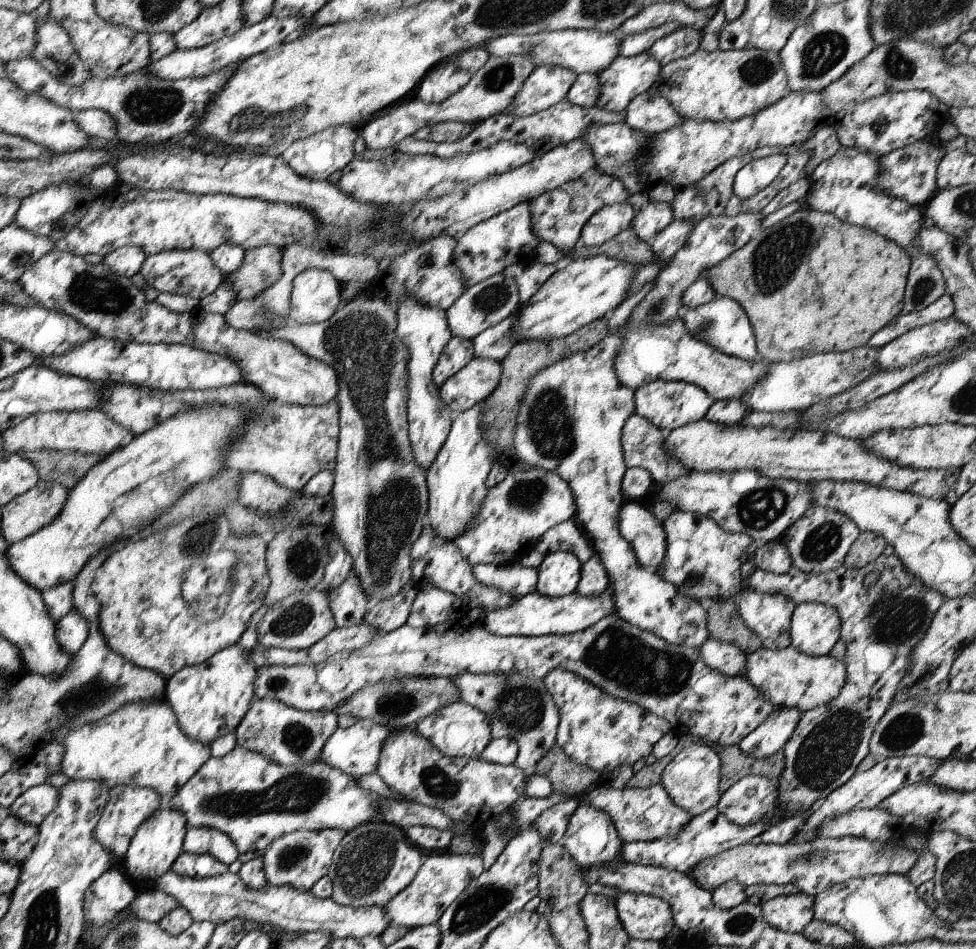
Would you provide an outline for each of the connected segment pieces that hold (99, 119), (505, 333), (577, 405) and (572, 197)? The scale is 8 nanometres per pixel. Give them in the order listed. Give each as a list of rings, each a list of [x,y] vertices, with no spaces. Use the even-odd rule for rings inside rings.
[[[82,109],[76,111],[76,114],[76,122],[90,138],[104,143],[117,139],[117,122],[107,112],[100,109]]]
[[[517,310],[496,326],[487,328],[471,341],[474,345],[475,356],[500,361],[516,344],[515,335],[511,334],[511,326],[515,321]]]
[[[608,334],[593,347],[591,344],[585,346],[586,352],[578,352],[541,370],[530,381],[522,397],[513,445],[521,462],[552,471],[568,483],[577,506],[574,518],[590,536],[593,548],[608,573],[614,612],[626,622],[670,644],[699,649],[709,638],[707,611],[696,599],[680,594],[676,585],[664,580],[656,570],[643,567],[637,561],[632,545],[618,528],[619,512],[627,501],[621,489],[627,469],[621,443],[622,429],[635,414],[635,390],[622,384],[615,371],[615,360],[622,345],[623,338],[620,335]]]
[[[590,169],[575,181],[568,181],[554,190],[549,190],[535,199],[531,199],[529,213],[531,214],[532,232],[539,241],[550,242],[560,252],[570,255],[581,244],[579,234],[584,223],[597,210],[612,203],[623,203],[628,198],[622,181]]]

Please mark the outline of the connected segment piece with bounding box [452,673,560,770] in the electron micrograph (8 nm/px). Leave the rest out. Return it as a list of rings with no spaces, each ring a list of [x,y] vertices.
[[[466,673],[452,680],[461,692],[460,701],[479,708],[491,718],[491,735],[494,739],[506,737],[517,742],[519,753],[515,764],[521,769],[534,768],[555,745],[560,713],[542,679],[525,677],[523,674]]]

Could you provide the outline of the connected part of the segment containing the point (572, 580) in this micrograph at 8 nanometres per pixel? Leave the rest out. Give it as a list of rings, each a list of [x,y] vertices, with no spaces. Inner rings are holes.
[[[566,551],[547,554],[537,568],[536,591],[549,597],[573,593],[578,586],[582,563]]]

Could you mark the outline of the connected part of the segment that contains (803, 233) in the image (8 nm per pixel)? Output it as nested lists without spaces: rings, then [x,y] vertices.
[[[804,206],[773,226],[758,231],[742,248],[735,250],[728,258],[708,269],[703,276],[710,281],[716,296],[735,300],[746,311],[755,334],[759,358],[773,364],[798,360],[816,353],[844,352],[866,345],[874,334],[903,312],[903,300],[911,262],[912,259],[902,247],[872,229],[844,222],[832,213],[823,213]]]

